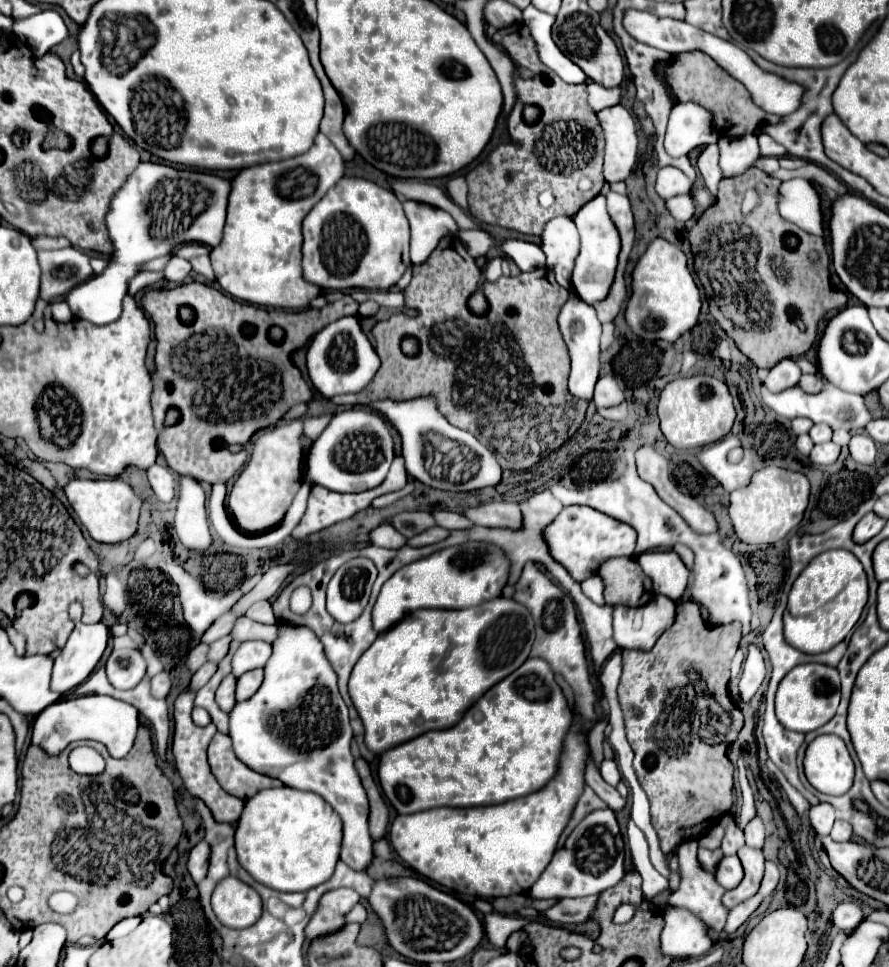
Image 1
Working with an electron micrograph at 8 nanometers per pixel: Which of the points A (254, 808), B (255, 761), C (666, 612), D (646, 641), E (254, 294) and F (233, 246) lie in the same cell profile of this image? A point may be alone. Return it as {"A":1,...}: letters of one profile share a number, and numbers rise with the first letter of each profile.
{"A":1,"B":2,"C":3,"D":3,"E":4,"F":4}

